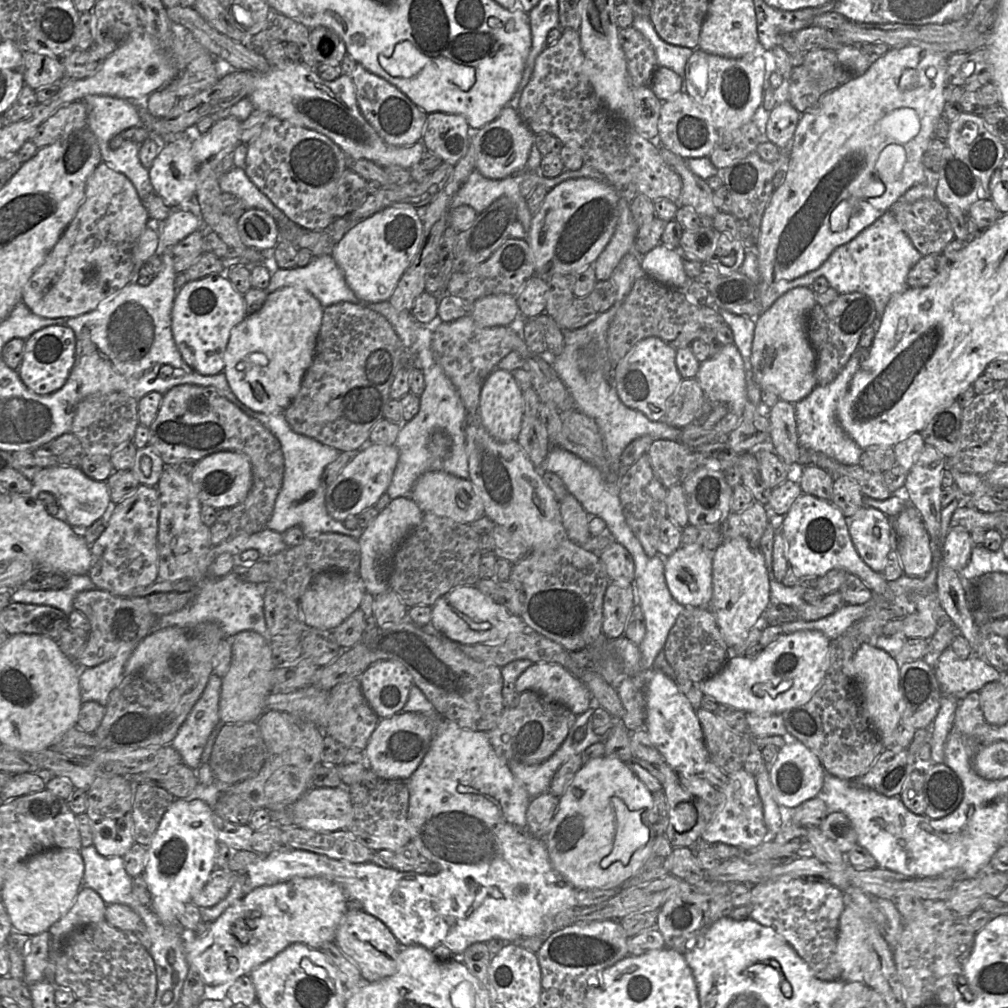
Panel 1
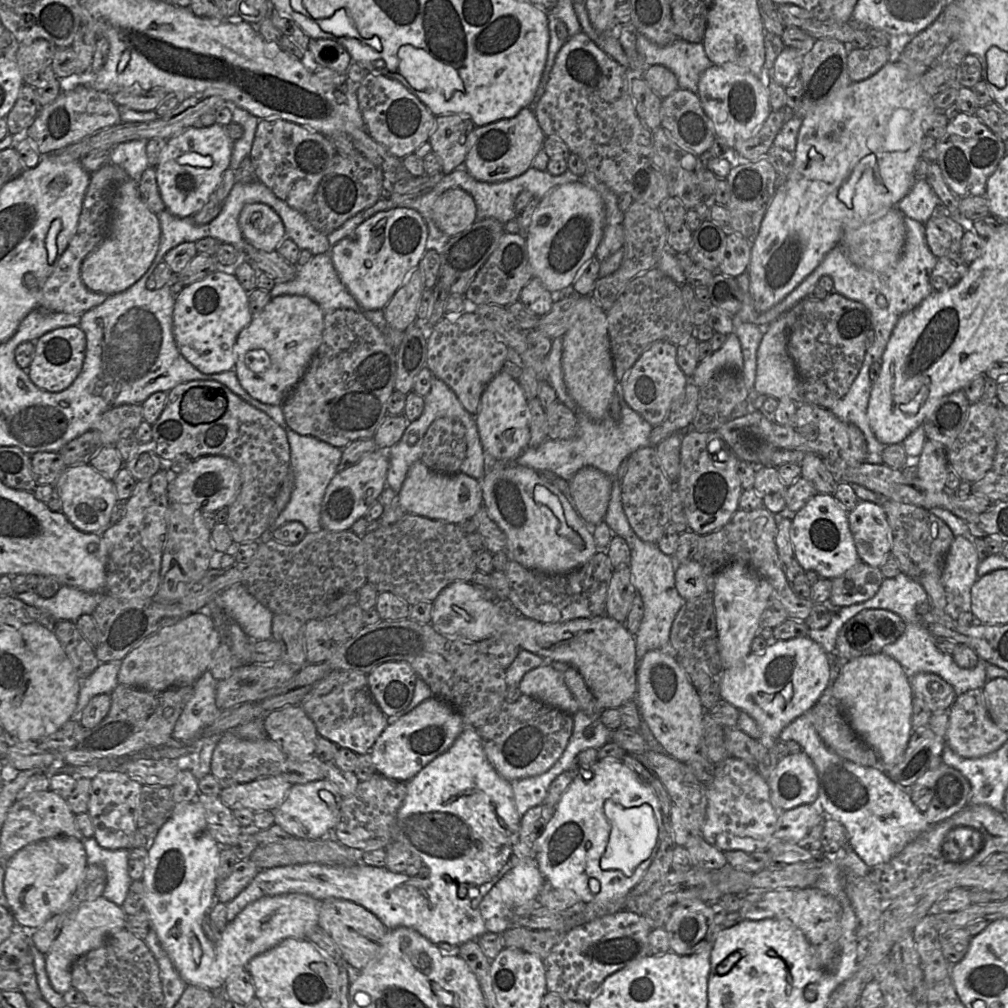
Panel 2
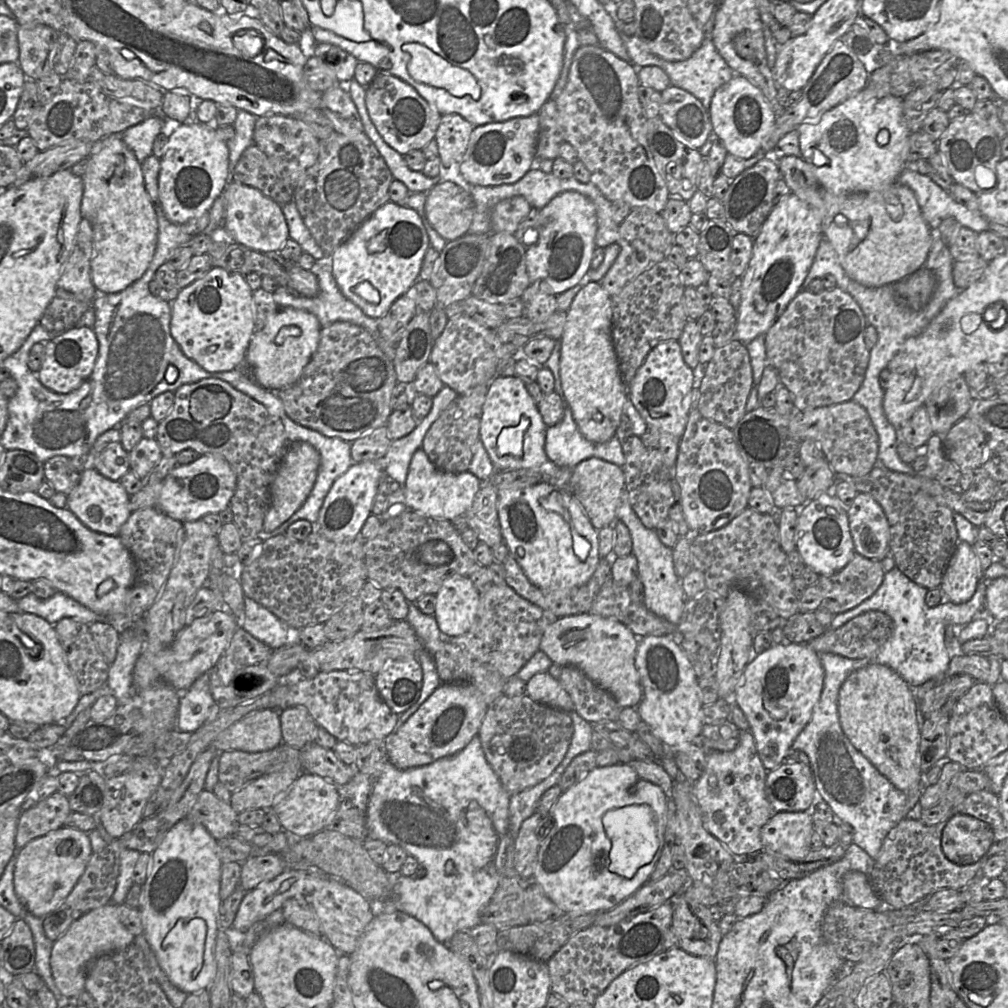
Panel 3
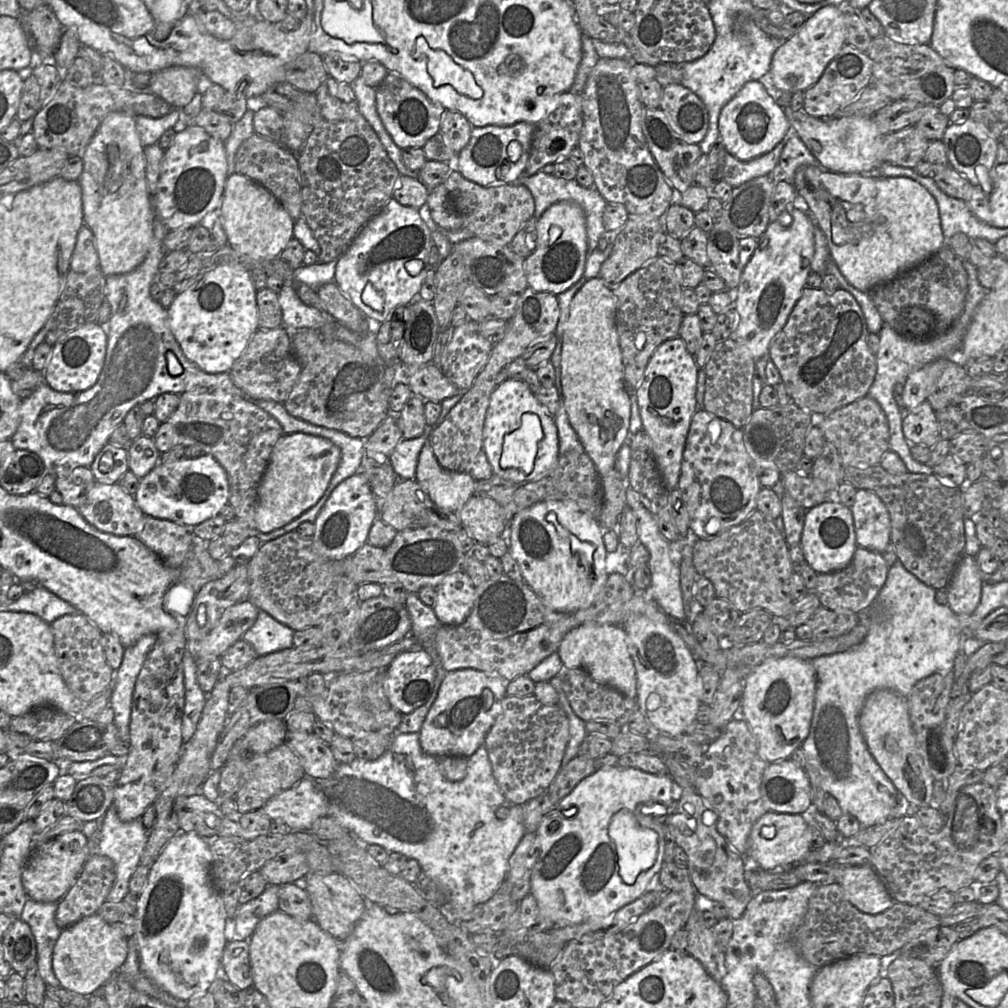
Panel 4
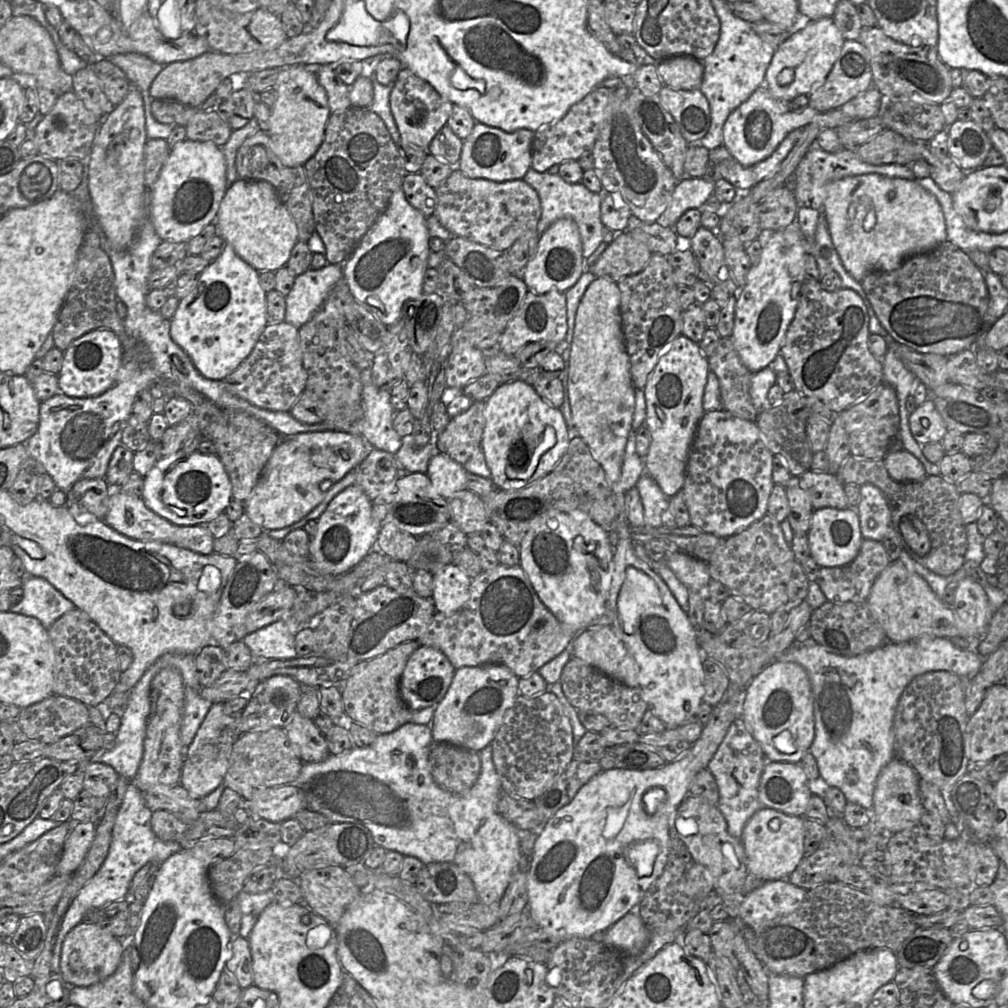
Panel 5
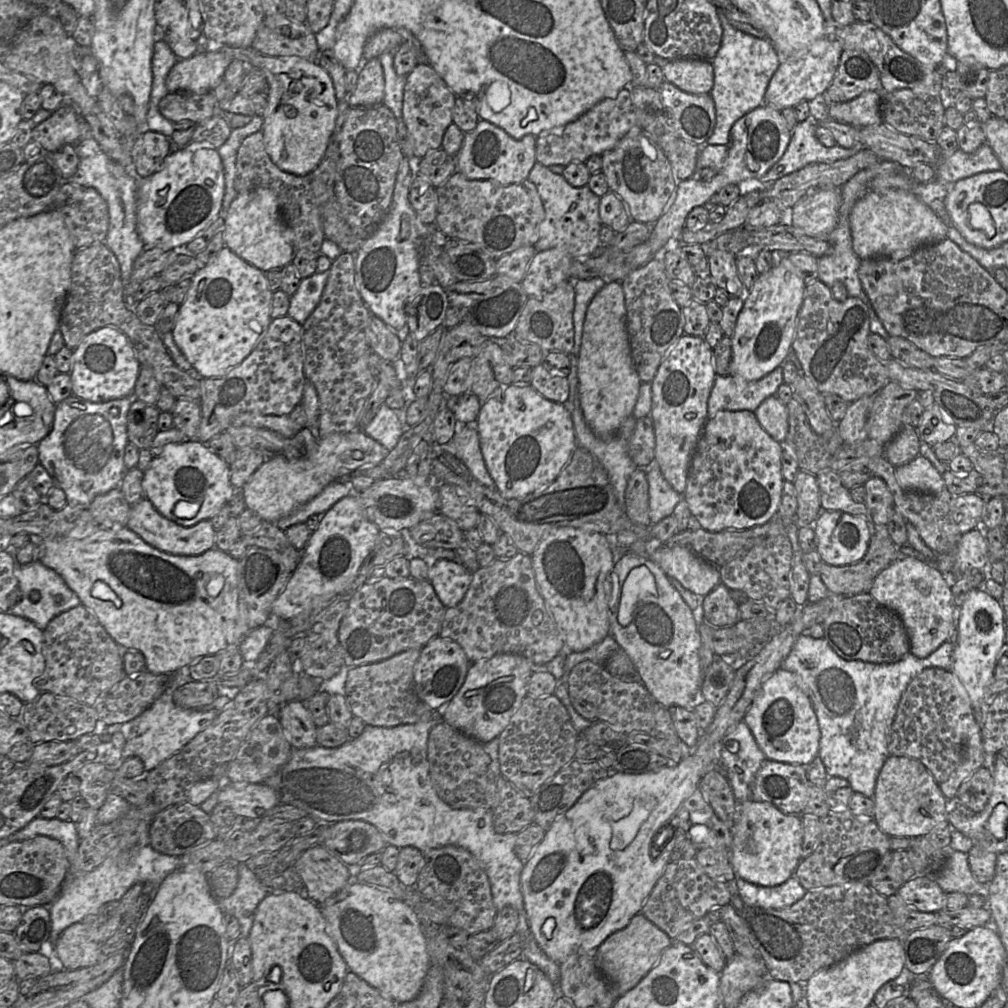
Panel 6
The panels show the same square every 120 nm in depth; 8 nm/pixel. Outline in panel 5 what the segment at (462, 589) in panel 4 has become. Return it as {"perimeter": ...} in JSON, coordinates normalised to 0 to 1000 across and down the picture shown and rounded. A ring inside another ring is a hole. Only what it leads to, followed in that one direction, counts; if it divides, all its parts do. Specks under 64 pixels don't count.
{"perimeter":[[[449,559],[432,568],[429,594],[433,607],[447,609],[457,603],[466,592],[467,575]]]}

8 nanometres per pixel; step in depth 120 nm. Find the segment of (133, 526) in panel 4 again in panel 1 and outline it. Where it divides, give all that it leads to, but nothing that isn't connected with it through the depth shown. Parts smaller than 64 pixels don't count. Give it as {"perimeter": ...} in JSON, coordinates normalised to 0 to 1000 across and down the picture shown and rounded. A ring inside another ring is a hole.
{"perimeter":[[[55,462],[39,467],[31,476],[32,489],[48,488],[65,509],[65,518],[73,525],[83,526],[101,513],[110,494],[105,478],[94,477],[86,473],[78,463]]]}

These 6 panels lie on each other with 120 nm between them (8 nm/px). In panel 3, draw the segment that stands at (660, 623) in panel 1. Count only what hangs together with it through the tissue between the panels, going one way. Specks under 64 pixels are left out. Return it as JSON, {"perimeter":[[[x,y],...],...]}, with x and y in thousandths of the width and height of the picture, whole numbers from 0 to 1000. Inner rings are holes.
{"perimeter":[[[624,491],[620,496],[619,518],[623,523],[627,535],[627,550],[632,555],[632,571],[639,581],[639,600],[649,609],[661,614],[666,619],[672,621],[678,607],[679,599],[682,595],[676,581],[676,574],[672,571],[668,560],[668,544],[661,543],[653,534],[651,526],[644,525],[638,521],[634,513],[629,508],[624,498]]]}

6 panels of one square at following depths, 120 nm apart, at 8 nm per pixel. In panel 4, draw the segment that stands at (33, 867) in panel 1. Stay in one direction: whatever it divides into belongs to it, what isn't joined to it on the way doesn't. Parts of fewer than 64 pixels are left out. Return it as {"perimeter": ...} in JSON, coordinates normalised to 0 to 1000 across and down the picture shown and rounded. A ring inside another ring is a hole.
{"perimeter":[[[79,823],[62,826],[34,839],[21,868],[28,890],[39,895],[58,895],[73,878],[90,845],[91,836]]]}

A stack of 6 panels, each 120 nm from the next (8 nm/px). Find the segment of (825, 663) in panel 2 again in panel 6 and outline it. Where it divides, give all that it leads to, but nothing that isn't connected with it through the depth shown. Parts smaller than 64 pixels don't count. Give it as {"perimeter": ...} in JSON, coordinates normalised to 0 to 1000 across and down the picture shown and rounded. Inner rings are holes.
{"perimeter":[[[777,663],[771,664],[757,676],[737,716],[763,754],[801,760],[812,750],[813,723],[805,694],[791,678],[788,669]]]}

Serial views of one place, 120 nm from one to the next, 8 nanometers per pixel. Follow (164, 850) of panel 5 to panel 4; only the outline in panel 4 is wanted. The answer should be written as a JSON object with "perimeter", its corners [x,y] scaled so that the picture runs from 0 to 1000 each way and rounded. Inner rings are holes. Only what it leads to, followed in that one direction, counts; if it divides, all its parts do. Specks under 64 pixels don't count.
{"perimeter":[[[111,799],[99,814],[82,815],[81,825],[91,836],[91,843],[101,849],[109,851],[114,858],[114,874],[105,891],[107,895],[120,895],[128,885],[128,874],[138,859],[143,842],[147,834],[148,823],[146,823],[140,812],[129,815],[122,815],[117,812],[114,801]]]}

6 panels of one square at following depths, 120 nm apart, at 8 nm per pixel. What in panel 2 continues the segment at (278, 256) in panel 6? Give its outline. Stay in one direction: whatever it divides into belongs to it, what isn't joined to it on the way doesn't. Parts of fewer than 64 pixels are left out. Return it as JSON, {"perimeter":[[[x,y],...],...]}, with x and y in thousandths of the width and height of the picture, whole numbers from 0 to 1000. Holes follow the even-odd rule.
{"perimeter":[[[264,202],[243,203],[236,219],[242,236],[256,247],[274,249],[279,239],[284,236],[279,216]]]}

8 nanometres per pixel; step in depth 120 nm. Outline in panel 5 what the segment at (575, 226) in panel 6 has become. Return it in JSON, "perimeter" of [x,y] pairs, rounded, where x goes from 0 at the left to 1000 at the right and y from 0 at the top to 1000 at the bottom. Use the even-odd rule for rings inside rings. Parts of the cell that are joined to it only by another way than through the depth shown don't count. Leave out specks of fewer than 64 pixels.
{"perimeter":[[[526,166],[519,179],[529,186],[536,196],[537,214],[533,223],[535,235],[553,218],[568,218],[574,227],[577,240],[577,254],[581,258],[593,246],[597,238],[598,221],[596,219],[596,200],[598,192],[583,188],[576,181],[563,182],[557,175],[534,171]]]}

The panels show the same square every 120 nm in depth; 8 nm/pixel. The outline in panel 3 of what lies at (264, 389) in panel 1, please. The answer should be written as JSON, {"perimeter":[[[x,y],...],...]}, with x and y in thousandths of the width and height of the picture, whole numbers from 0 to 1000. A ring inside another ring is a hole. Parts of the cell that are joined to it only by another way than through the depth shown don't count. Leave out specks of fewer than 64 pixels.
{"perimeter":[[[280,306],[266,315],[258,328],[253,328],[247,340],[241,368],[259,384],[276,389],[290,382],[314,347],[319,324],[310,311]]]}

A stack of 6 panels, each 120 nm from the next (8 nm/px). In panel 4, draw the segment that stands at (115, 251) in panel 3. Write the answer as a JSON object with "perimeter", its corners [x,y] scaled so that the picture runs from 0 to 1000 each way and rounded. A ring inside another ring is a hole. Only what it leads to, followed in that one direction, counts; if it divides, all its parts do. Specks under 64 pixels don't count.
{"perimeter":[[[111,111],[81,152],[82,214],[93,232],[101,272],[125,272],[145,256],[152,234],[152,211],[144,173],[144,146],[135,128],[135,116],[125,111]]]}

